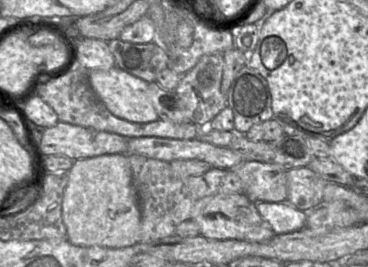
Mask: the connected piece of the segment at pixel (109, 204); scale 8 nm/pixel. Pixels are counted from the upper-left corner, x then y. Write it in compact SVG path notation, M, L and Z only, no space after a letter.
M128 154L75 160L62 201L67 240L76 246L124 248L140 242L141 212Z

